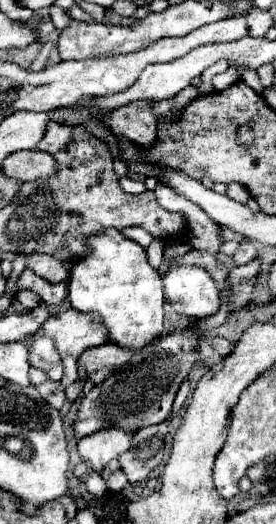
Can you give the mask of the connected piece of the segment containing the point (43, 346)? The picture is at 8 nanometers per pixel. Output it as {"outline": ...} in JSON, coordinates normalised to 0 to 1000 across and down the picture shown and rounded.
{"outline":[[[138,641],[116,660],[101,664],[109,672],[109,695],[159,706],[181,725],[217,725],[232,714],[225,683],[196,660],[196,649],[174,641]]]}

